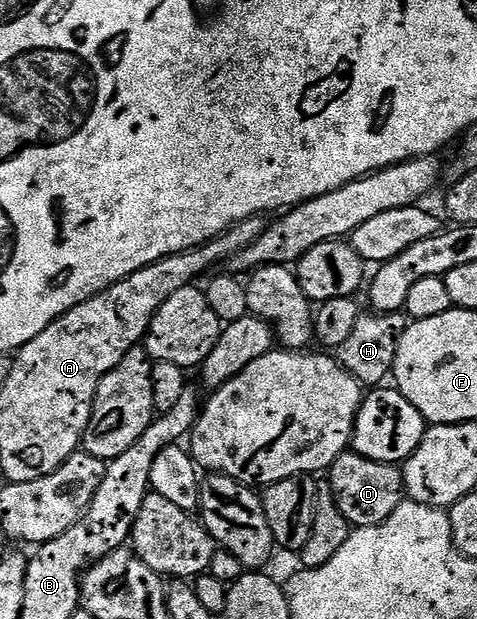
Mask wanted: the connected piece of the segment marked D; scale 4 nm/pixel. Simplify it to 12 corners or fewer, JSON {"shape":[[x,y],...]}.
{"shape":[[348,451],[331,465],[333,499],[352,527],[405,500],[399,465]]}

